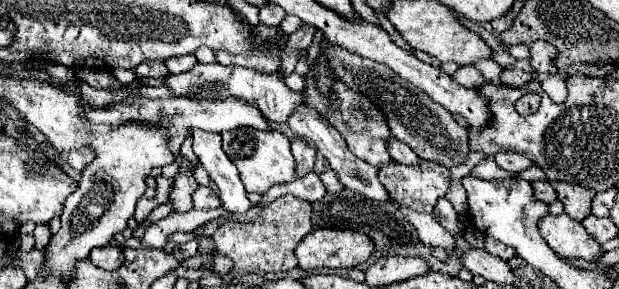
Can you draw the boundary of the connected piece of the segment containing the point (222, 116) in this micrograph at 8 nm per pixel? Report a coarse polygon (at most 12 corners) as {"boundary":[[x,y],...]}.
{"boundary":[[128,100],[90,110],[100,124],[170,126],[178,152],[188,128],[224,132],[274,126],[258,106],[226,100]]}

